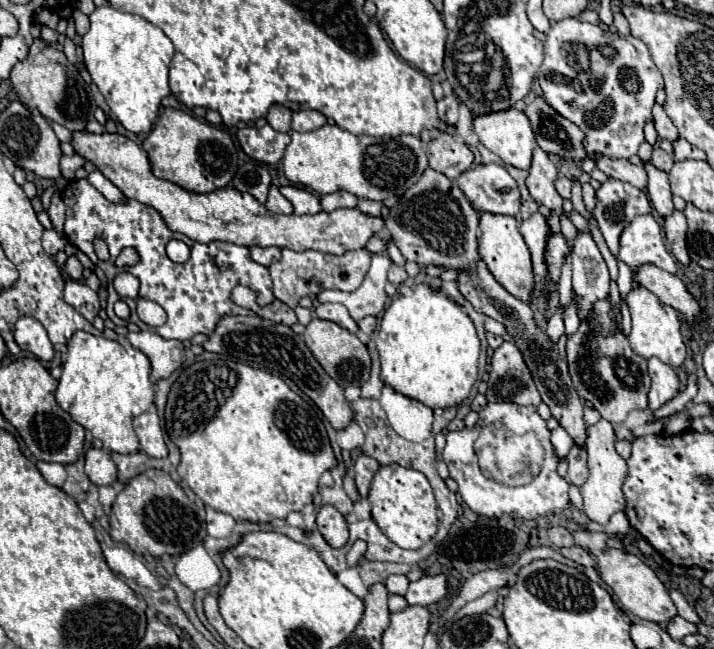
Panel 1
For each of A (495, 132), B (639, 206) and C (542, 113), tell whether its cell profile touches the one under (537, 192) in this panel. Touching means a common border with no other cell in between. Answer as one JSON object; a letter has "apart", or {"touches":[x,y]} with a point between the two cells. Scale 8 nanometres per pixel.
{"A":{"touches":[532,157]},"B":"apart","C":{"touches":[542,149]}}

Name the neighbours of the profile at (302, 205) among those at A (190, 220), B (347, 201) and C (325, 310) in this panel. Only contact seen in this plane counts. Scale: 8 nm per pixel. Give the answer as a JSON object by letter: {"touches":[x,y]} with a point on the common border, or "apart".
{"A":{"touches":[306,214]},"B":{"touches":[320,203]},"C":"apart"}

